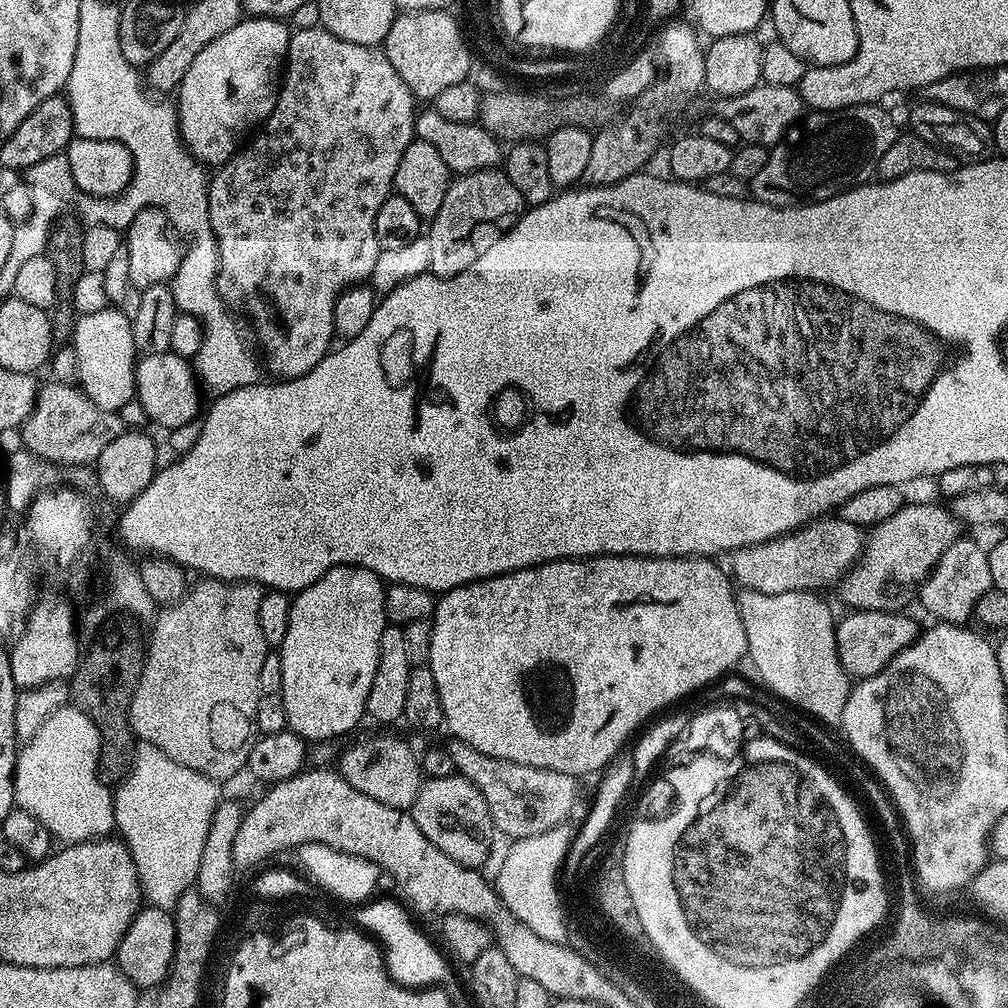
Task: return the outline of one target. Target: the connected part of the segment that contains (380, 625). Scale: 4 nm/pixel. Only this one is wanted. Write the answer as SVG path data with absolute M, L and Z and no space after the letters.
M343 564L330 569L318 582L314 582L309 588L302 589L291 597L292 609L290 610L290 626L286 626L286 638L280 643L278 655L282 666L282 702L286 706L286 718L288 728L296 732L305 742L332 742L335 736L344 736L360 719L365 719L366 698L370 694L370 686L374 682L374 674L378 670L378 654L380 653L380 639L382 630L386 627L384 618L384 589L385 581L365 568L356 568L352 564Z

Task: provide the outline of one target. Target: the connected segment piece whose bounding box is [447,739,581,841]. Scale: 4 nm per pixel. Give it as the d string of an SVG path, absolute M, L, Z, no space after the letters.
M453 739L451 743L447 745L447 750L454 758L456 772L478 786L482 798L488 803L493 829L499 835L501 832L508 836L509 841L521 840L542 834L559 824L569 823L568 815L575 810L576 799L580 796L581 781L577 777L558 770L542 770L518 762L490 758L490 754L482 754L461 740Z

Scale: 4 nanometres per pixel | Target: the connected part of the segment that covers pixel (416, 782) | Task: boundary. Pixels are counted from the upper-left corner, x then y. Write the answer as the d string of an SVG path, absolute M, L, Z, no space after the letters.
M368 736L345 752L343 749L338 756L338 771L354 790L362 790L362 794L382 802L382 806L401 810L411 809L422 783L417 753L412 753L411 746L396 736Z

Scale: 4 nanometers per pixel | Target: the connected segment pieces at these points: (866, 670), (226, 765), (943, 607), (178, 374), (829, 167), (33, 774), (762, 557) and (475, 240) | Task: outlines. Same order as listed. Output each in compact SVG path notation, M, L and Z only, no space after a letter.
M852 610L849 616L839 617L836 625L836 653L844 671L852 678L863 678L878 674L906 646L910 646L918 635L918 627L903 611L866 612Z
M200 578L189 587L184 597L176 604L161 607L156 613L156 619L151 621L152 637L146 640L146 655L144 669L140 675L138 686L132 695L130 710L128 711L128 725L132 728L132 735L137 741L152 744L162 754L166 754L174 762L202 774L206 778L217 782L225 782L235 772L244 772L248 763L248 750L257 735L256 715L258 714L258 674L262 670L262 662L270 654L266 638L262 638L262 630L258 627L258 605L262 603L265 589L261 585L251 582L225 582L211 578Z
M961 538L950 545L946 554L938 558L932 571L924 577L918 588L918 600L920 596L921 606L930 615L937 616L937 621L964 626L973 619L978 598L992 588L987 551L983 547L980 549L974 541Z
M167 351L141 355L137 359L135 399L139 400L142 410L146 410L153 425L161 424L164 430L171 430L193 423L202 412L200 392L202 393L202 388L193 365L178 354Z
M874 103L833 112L809 111L799 123L788 129L780 143L771 145L766 167L750 181L751 199L775 208L799 208L801 204L817 204L834 198L839 192L869 183L876 176L876 167L882 154L894 146L898 135L891 114L880 107L884 106Z
M75 706L60 708L57 713L51 714L32 739L19 749L16 757L16 775L12 778L16 791L15 807L38 818L38 822L42 822L42 826L48 828L48 833L57 841L64 840L60 842L65 845L111 837L116 826L112 805L114 792L96 776L99 761L100 735L92 719Z
M814 518L809 524L804 524L787 536L779 536L761 544L751 544L745 548L737 548L731 553L732 568L730 576L741 589L762 594L786 594L787 592L811 592L824 590L827 584L835 585L849 568L856 563L861 552L864 551L865 533L858 525L839 518Z
M499 167L457 175L448 185L446 198L442 198L442 210L431 217L432 225L426 228L426 239L430 242L428 272L449 280L462 274L462 270L470 270L480 255L486 254L498 238L516 225L525 211L522 194L518 194L514 182Z

